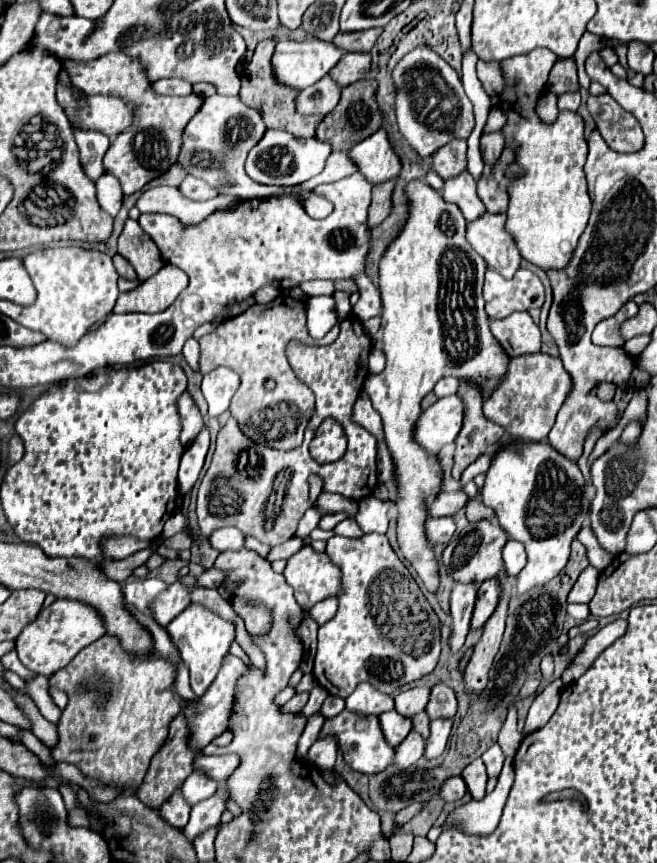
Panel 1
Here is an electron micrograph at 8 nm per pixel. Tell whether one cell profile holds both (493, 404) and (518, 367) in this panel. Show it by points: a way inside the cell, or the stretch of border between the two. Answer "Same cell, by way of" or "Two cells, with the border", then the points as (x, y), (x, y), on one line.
Same cell, by way of (505, 386)

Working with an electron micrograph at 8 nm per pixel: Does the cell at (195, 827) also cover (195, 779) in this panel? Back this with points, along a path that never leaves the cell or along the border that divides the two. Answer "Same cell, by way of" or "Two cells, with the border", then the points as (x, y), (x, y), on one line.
Two cells, with the border (191, 806), (194, 806), (196, 803), (200, 803), (200, 801), (205, 801), (206, 799), (212, 797), (212, 795), (215, 795), (220, 785)

